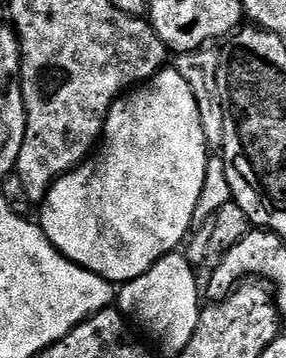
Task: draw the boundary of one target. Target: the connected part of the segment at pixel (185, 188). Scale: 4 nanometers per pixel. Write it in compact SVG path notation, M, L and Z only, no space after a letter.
M174 68L159 70L148 82L134 87L130 92L118 98L111 105L107 113L107 123L103 125L103 136L98 143L92 157L88 158L82 166L76 166L70 174L61 176L49 188L47 195L43 197L38 225L42 226L43 234L54 244L70 262L76 262L81 268L101 276L112 284L132 282L137 276L149 272L153 264L157 264L167 254L178 251L184 245L185 239L192 233L193 212L200 199L202 184L205 182L206 166L209 159L209 147L205 140L205 132L201 132L201 112L197 112L197 100L193 97L193 91L189 89L189 83L181 72Z

